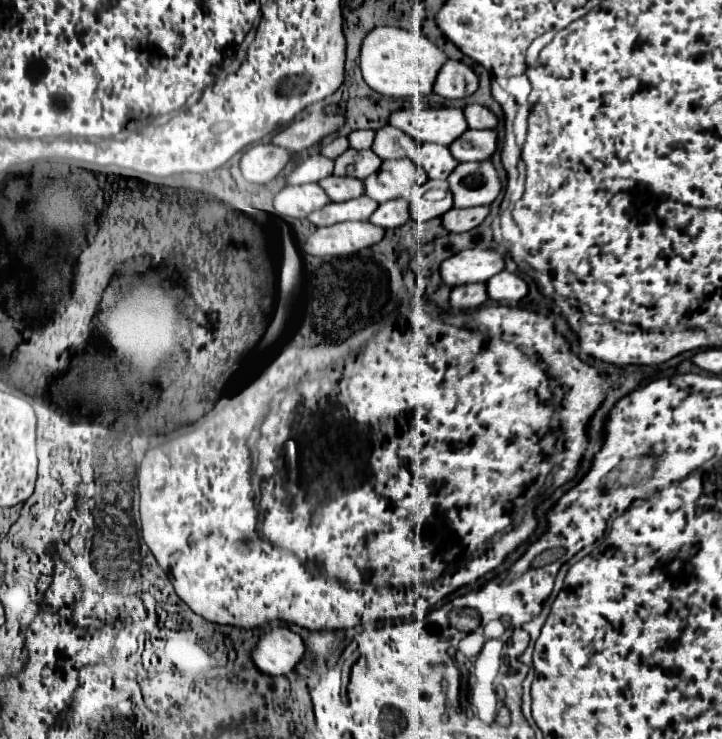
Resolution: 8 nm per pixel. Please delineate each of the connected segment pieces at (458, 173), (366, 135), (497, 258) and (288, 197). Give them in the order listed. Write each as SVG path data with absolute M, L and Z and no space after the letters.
M490 161L460 163L448 177L456 207L490 205L500 193L500 179Z
M352 131L352 133L348 135L350 147L352 147L352 149L358 149L358 151L370 149L372 141L374 141L374 131Z
M468 249L442 261L440 277L450 289L454 289L468 283L486 283L502 269L504 269L504 259L500 253Z
M316 183L294 185L294 187L290 185L290 187L284 187L274 197L274 209L278 211L278 215L294 217L294 219L304 219L312 211L324 207L326 203L330 203L330 199Z

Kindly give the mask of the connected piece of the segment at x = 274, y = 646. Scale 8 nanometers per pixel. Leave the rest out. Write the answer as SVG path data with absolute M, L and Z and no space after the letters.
M286 625L270 627L260 635L252 659L262 673L268 675L286 675L304 655L304 643L300 635L290 631Z

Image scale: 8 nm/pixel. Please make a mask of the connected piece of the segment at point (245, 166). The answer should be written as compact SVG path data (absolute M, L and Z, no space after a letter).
M272 143L252 145L240 159L242 177L250 183L270 183L288 163L290 151Z

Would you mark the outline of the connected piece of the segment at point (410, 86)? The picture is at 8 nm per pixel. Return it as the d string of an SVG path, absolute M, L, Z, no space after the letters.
M374 27L362 41L360 71L366 85L386 97L426 97L432 91L436 73L446 55L428 41L422 33L412 33L398 27Z

